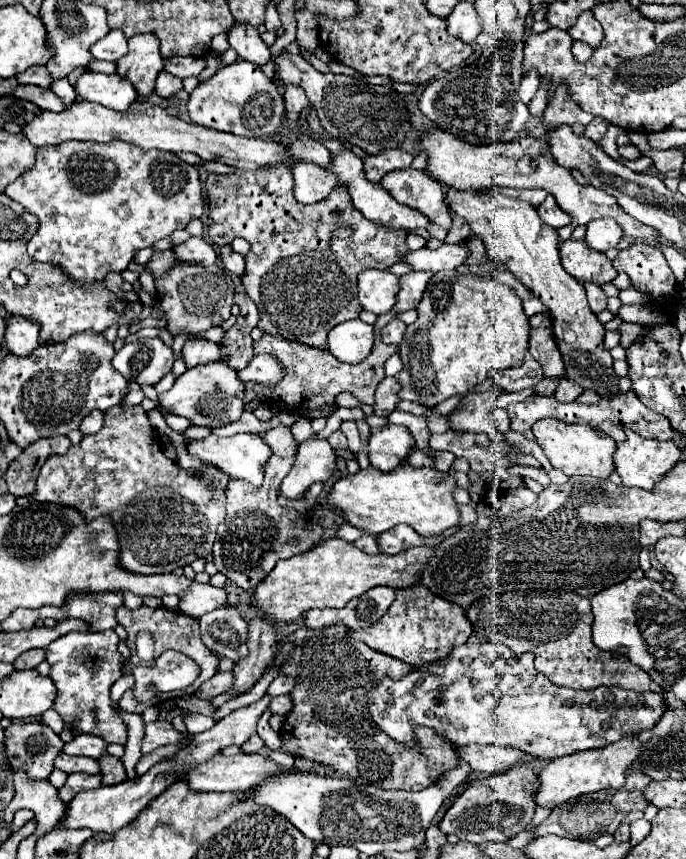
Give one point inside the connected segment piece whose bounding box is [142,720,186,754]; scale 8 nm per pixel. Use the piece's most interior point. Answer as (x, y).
(159, 733)

